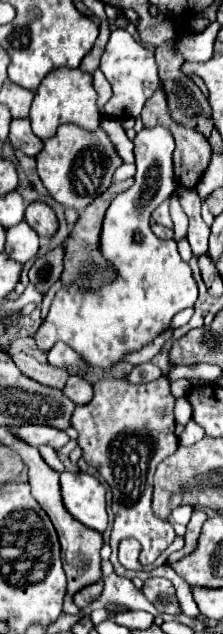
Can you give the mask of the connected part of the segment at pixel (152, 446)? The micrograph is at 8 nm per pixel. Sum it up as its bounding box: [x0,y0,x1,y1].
[72,378,198,618]

